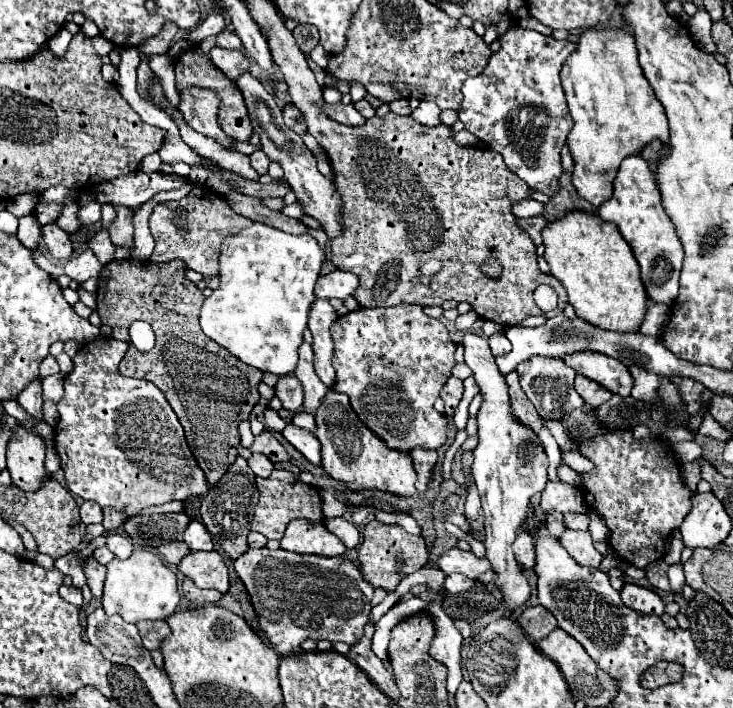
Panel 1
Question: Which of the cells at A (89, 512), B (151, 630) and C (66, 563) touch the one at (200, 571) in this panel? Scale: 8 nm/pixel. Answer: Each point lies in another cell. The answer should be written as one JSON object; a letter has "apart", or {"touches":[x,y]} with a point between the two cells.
{"A":"apart","B":"apart","C":"apart"}

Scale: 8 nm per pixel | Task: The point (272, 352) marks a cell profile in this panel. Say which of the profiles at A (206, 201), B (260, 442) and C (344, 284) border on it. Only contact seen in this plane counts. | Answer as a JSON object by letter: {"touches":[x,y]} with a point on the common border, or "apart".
{"A":{"touches":[222,241]},"B":"apart","C":{"touches":[314,287]}}

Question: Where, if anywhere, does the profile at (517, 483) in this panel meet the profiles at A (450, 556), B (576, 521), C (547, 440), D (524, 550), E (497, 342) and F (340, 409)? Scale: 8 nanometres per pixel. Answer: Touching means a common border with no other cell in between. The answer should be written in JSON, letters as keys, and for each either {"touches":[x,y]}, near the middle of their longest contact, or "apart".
{"A":{"touches":[489,562]},"B":"apart","C":{"touches":[546,456]},"D":{"touches":[513,552]},"E":{"touches":[489,347]},"F":"apart"}

